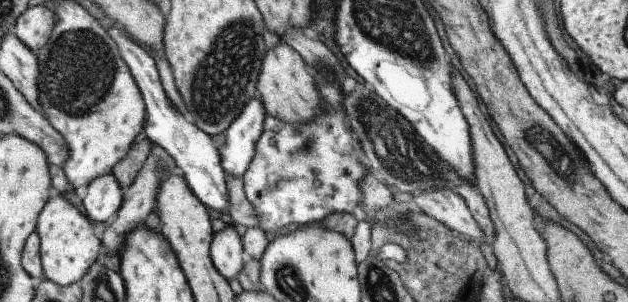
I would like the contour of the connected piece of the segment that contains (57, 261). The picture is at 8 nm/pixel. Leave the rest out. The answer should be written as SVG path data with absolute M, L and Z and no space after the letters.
M61 192L51 194L36 223L45 278L65 286L77 283L89 271L103 250L101 239L94 235L93 225Z

